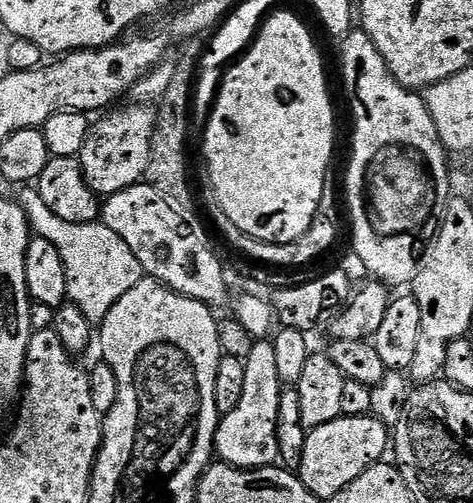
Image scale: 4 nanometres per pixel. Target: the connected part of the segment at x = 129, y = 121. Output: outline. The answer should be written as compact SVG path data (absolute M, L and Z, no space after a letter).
M131 104L124 110L112 109L92 125L77 159L89 188L100 196L110 196L144 181L149 160L151 141L157 129L157 114L147 104Z

